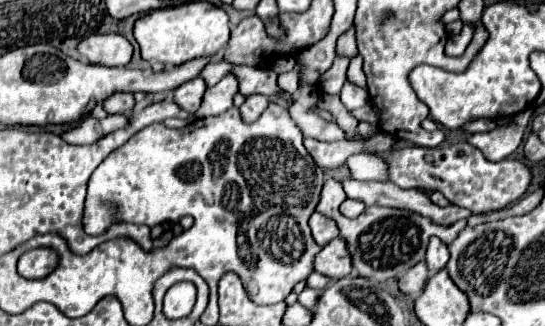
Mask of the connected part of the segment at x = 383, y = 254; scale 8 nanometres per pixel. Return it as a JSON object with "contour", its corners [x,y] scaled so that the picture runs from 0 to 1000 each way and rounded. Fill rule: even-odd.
{"contour":[[[598,552],[587,620],[580,632],[580,650],[598,656],[602,669],[613,669],[613,681],[620,687],[620,706],[624,706],[624,730],[635,742],[635,761],[646,785],[650,828],[661,847],[679,853],[683,865],[701,865],[712,853],[738,847],[749,822],[760,816],[760,804],[778,798],[778,773],[782,773],[782,748],[785,748],[789,724],[804,724],[811,742],[826,748],[844,718],[844,706],[851,706],[859,687],[855,675],[844,675],[844,681],[815,699],[815,693],[793,687],[785,669],[763,663],[760,650],[727,644],[727,638],[697,638],[697,632],[672,638],[657,669],[639,675],[620,650],[628,613],[631,613],[631,583],[628,583],[624,558]]]}

